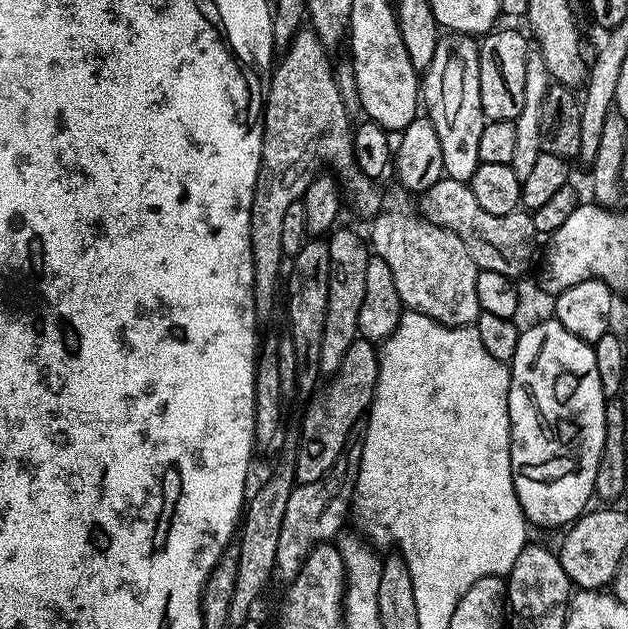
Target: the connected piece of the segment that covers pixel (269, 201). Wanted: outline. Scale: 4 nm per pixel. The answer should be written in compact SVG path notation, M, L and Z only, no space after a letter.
M300 29L282 52L283 60L281 55L274 64L265 88L261 165L251 210L255 313L260 320L274 313L275 290L281 287L281 272L285 267L285 256L281 249L285 213L289 205L302 200L305 189L309 189L311 182L324 170L323 163L328 163L332 167L328 168L340 180L355 179L351 187L355 190L355 203L361 214L374 217L380 214L383 206L384 196L379 195L375 188L378 186L359 174L359 168L355 166L352 116L343 104L339 82L335 79L336 70L333 63L331 67L327 51L328 48L315 36L314 31Z

